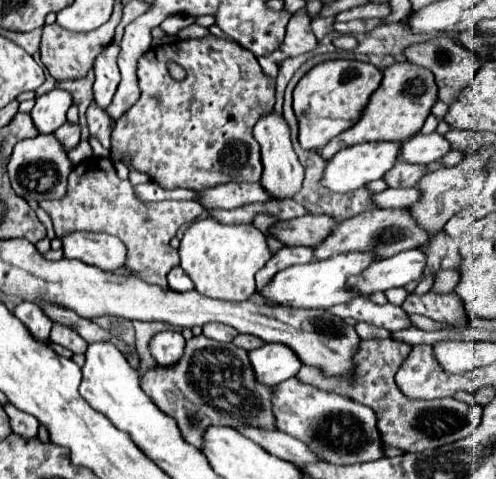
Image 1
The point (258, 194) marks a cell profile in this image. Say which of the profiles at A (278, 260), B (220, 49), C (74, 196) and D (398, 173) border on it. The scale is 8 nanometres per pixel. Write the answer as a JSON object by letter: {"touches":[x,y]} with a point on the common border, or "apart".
{"A":"apart","B":{"touches":[228,182]},"C":{"touches":[203,205]},"D":"apart"}

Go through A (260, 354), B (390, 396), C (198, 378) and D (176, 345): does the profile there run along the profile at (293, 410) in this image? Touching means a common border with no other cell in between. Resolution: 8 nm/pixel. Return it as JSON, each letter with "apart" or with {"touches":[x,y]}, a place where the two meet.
{"A":{"touches":[284,380]},"B":{"touches":[350,399]},"C":{"touches":[271,408]},"D":"apart"}

